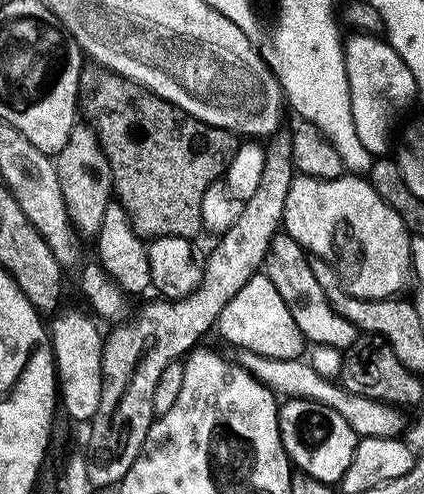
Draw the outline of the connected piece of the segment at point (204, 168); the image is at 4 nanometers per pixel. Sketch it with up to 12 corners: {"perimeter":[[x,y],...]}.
{"perimeter":[[91,99],[144,241],[198,240],[240,140],[169,101]]}

